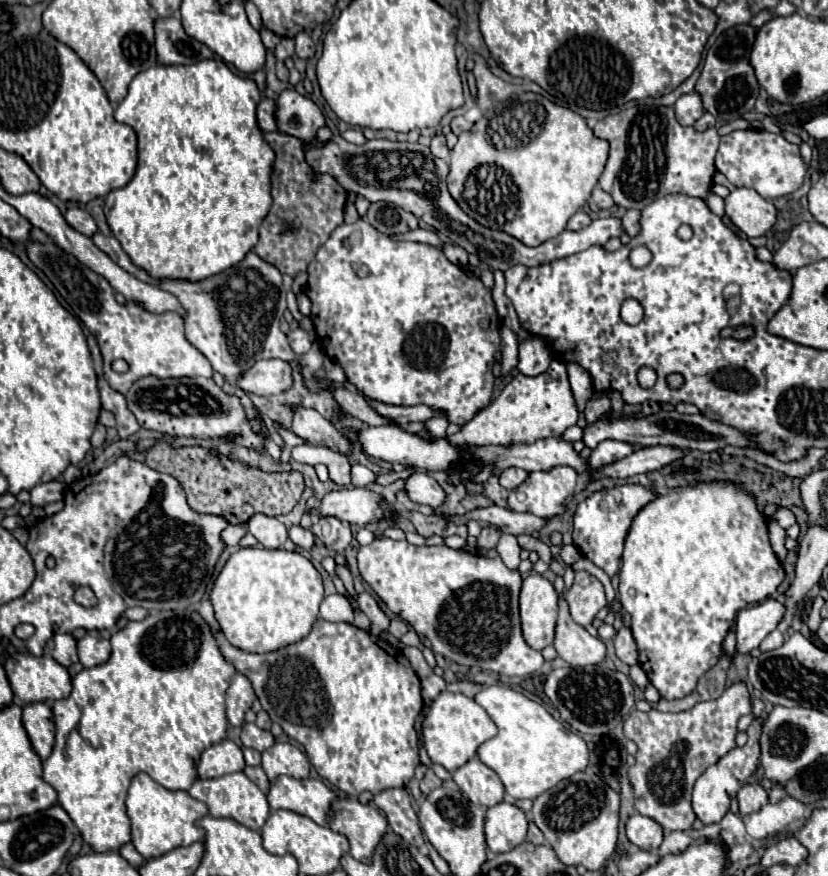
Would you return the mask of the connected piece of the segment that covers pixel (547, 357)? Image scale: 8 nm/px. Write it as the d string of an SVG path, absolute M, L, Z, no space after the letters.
M525 338L519 344L519 362L517 370L525 376L543 374L553 360L551 348L541 338Z

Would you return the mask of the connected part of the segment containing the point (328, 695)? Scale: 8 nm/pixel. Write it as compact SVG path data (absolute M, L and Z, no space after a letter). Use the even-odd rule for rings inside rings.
M323 618L315 620L311 632L303 640L267 654L243 652L231 646L221 630L211 628L211 632L225 660L251 680L255 694L271 720L305 748L305 754L319 776L329 780L349 798L357 798L361 792L377 794L387 788L407 786L419 764L415 722L423 708L423 698L419 678L399 648L353 624L335 624Z

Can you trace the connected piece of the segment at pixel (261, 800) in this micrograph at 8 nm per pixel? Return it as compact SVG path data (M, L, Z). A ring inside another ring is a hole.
M233 772L225 774L221 778L213 780L197 780L191 788L189 794L209 806L209 814L215 818L233 818L235 822L251 828L251 830L261 830L271 808L267 804L267 796L245 776L245 772Z

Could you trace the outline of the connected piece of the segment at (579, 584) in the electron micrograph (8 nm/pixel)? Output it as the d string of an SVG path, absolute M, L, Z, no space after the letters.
M585 570L575 572L575 582L563 590L563 598L569 604L571 618L581 626L591 624L595 614L607 604L603 584Z

